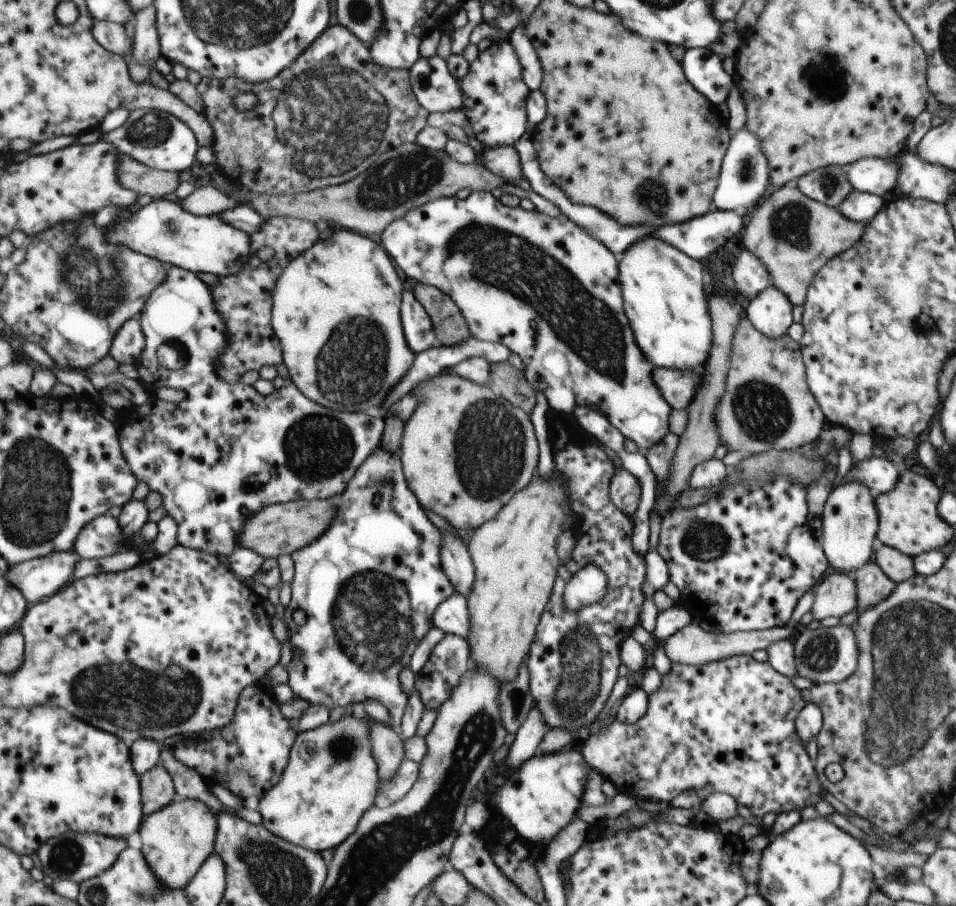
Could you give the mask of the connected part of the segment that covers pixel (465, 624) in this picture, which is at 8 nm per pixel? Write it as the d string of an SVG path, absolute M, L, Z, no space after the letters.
M452 592L442 606L435 611L435 626L445 633L452 633L468 639L471 631L471 613L467 607L467 597L460 592Z

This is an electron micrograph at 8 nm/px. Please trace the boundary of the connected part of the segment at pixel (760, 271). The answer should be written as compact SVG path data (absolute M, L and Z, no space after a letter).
M743 249L732 264L732 280L736 292L747 301L758 296L768 287L772 276L768 274L762 260L758 260L752 252Z

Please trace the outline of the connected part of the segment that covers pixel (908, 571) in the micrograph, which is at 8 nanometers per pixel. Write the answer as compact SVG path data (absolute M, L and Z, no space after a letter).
M880 544L877 546L875 563L896 584L900 584L915 575L914 559L888 545Z

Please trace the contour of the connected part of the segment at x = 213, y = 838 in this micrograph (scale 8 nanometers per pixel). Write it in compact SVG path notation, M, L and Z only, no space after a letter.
M178 797L170 806L146 816L140 830L142 849L148 862L168 888L187 889L202 866L216 852L219 830L220 816L212 808L210 810L204 800Z

